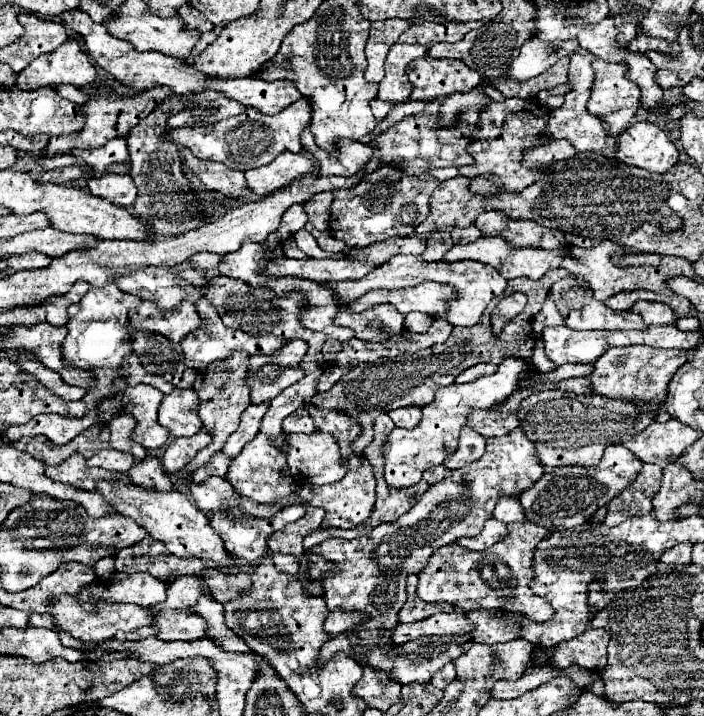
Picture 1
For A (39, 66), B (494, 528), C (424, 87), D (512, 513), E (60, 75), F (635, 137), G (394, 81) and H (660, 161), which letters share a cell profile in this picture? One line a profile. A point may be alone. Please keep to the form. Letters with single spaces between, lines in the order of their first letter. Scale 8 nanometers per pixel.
A E
B
C
D
F H
G

